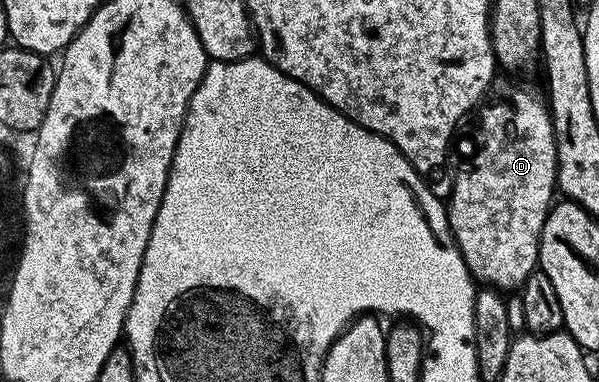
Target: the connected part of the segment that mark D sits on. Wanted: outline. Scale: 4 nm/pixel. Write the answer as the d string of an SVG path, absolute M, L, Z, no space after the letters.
M517 85L495 93L488 98L489 105L487 101L480 106L481 146L470 159L469 169L456 170L447 212L453 237L474 282L490 289L517 291L539 265L543 223L554 204L553 193L557 189L557 140L553 115L542 94L540 97L535 90L520 89Z

